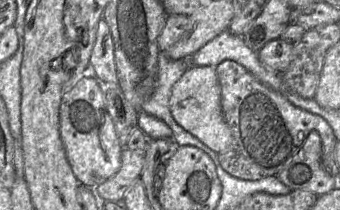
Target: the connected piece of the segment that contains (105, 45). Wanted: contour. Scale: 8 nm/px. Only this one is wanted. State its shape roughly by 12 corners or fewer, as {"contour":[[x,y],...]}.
{"contour":[[98,23],[89,70],[97,81],[118,83],[114,43]]}

